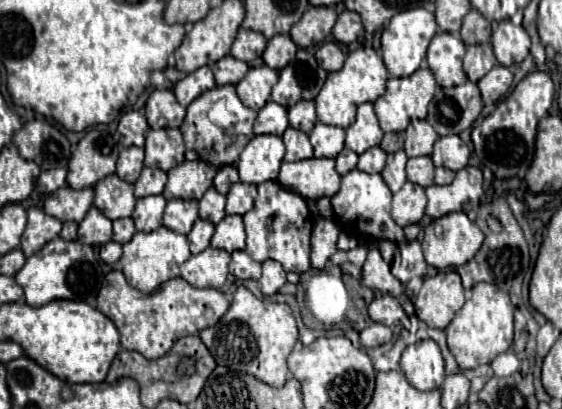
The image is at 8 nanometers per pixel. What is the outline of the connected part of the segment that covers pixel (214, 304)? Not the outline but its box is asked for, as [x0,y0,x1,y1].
[98,270,230,360]

